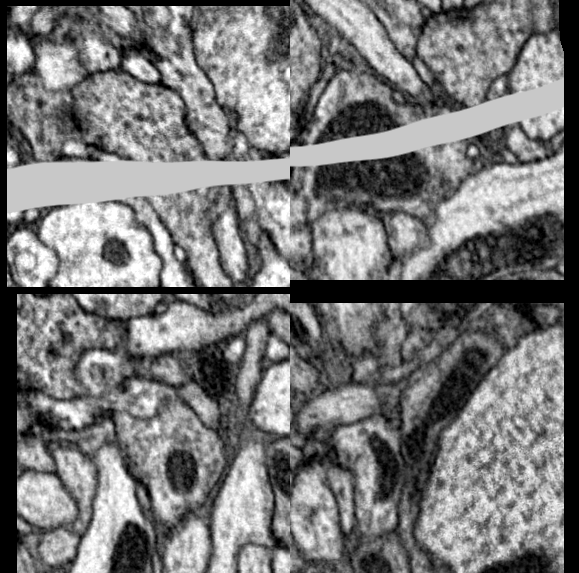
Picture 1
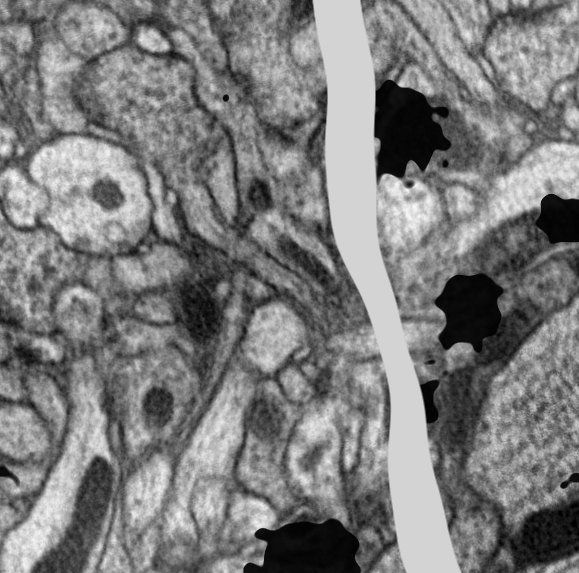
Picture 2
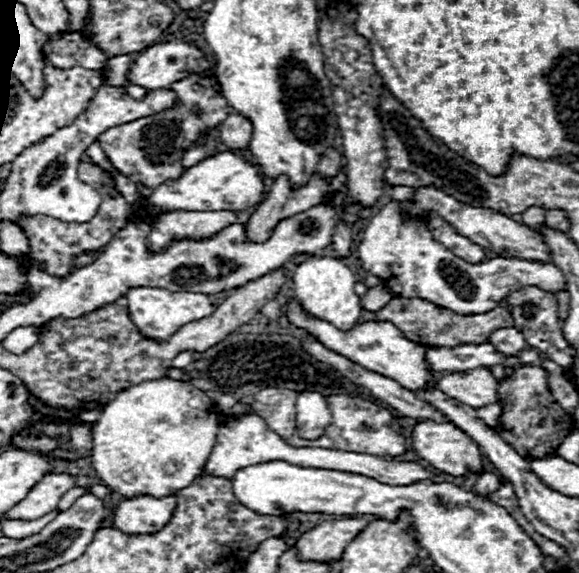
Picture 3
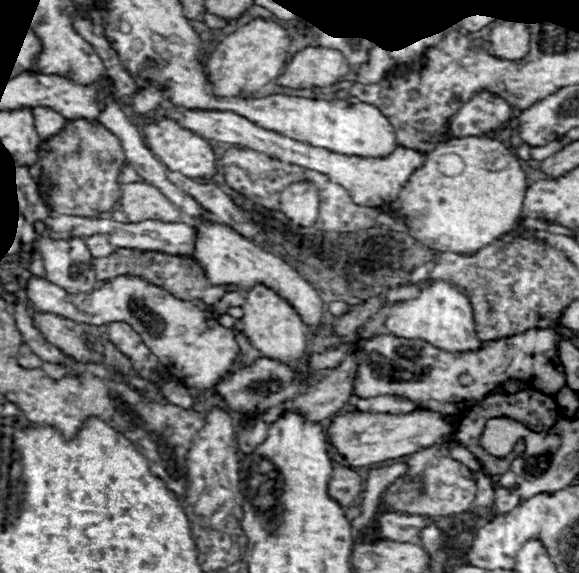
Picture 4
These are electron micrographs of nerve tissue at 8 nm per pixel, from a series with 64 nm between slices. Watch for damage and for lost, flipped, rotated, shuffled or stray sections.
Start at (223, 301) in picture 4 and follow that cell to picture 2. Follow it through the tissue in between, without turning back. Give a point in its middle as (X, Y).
(296, 387)

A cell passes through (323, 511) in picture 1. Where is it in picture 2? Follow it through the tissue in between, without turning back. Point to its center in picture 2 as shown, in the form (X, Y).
(313, 453)

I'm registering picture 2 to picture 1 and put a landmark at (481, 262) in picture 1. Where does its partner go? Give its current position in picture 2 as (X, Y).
(539, 237)

